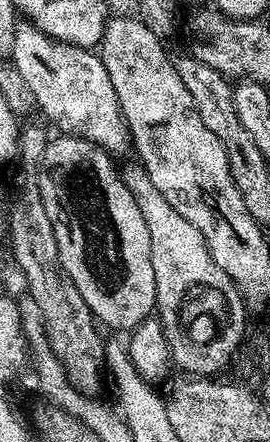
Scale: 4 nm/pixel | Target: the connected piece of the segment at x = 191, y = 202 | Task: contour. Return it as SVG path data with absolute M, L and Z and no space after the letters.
M138 16L108 17L97 46L99 59L105 64L105 72L109 72L113 92L117 94L123 118L127 121L133 150L134 146L136 150L134 153L143 163L157 192L161 192L161 196L165 196L165 200L169 200L169 204L173 204L173 208L177 208L177 212L181 212L198 230L207 230L208 225L219 230L219 226L224 226L231 218L251 219L251 214L245 208L245 200L241 200L241 192L235 186L221 140L209 132L195 107L189 88L181 84L173 58L163 51L163 46L161 39Z

